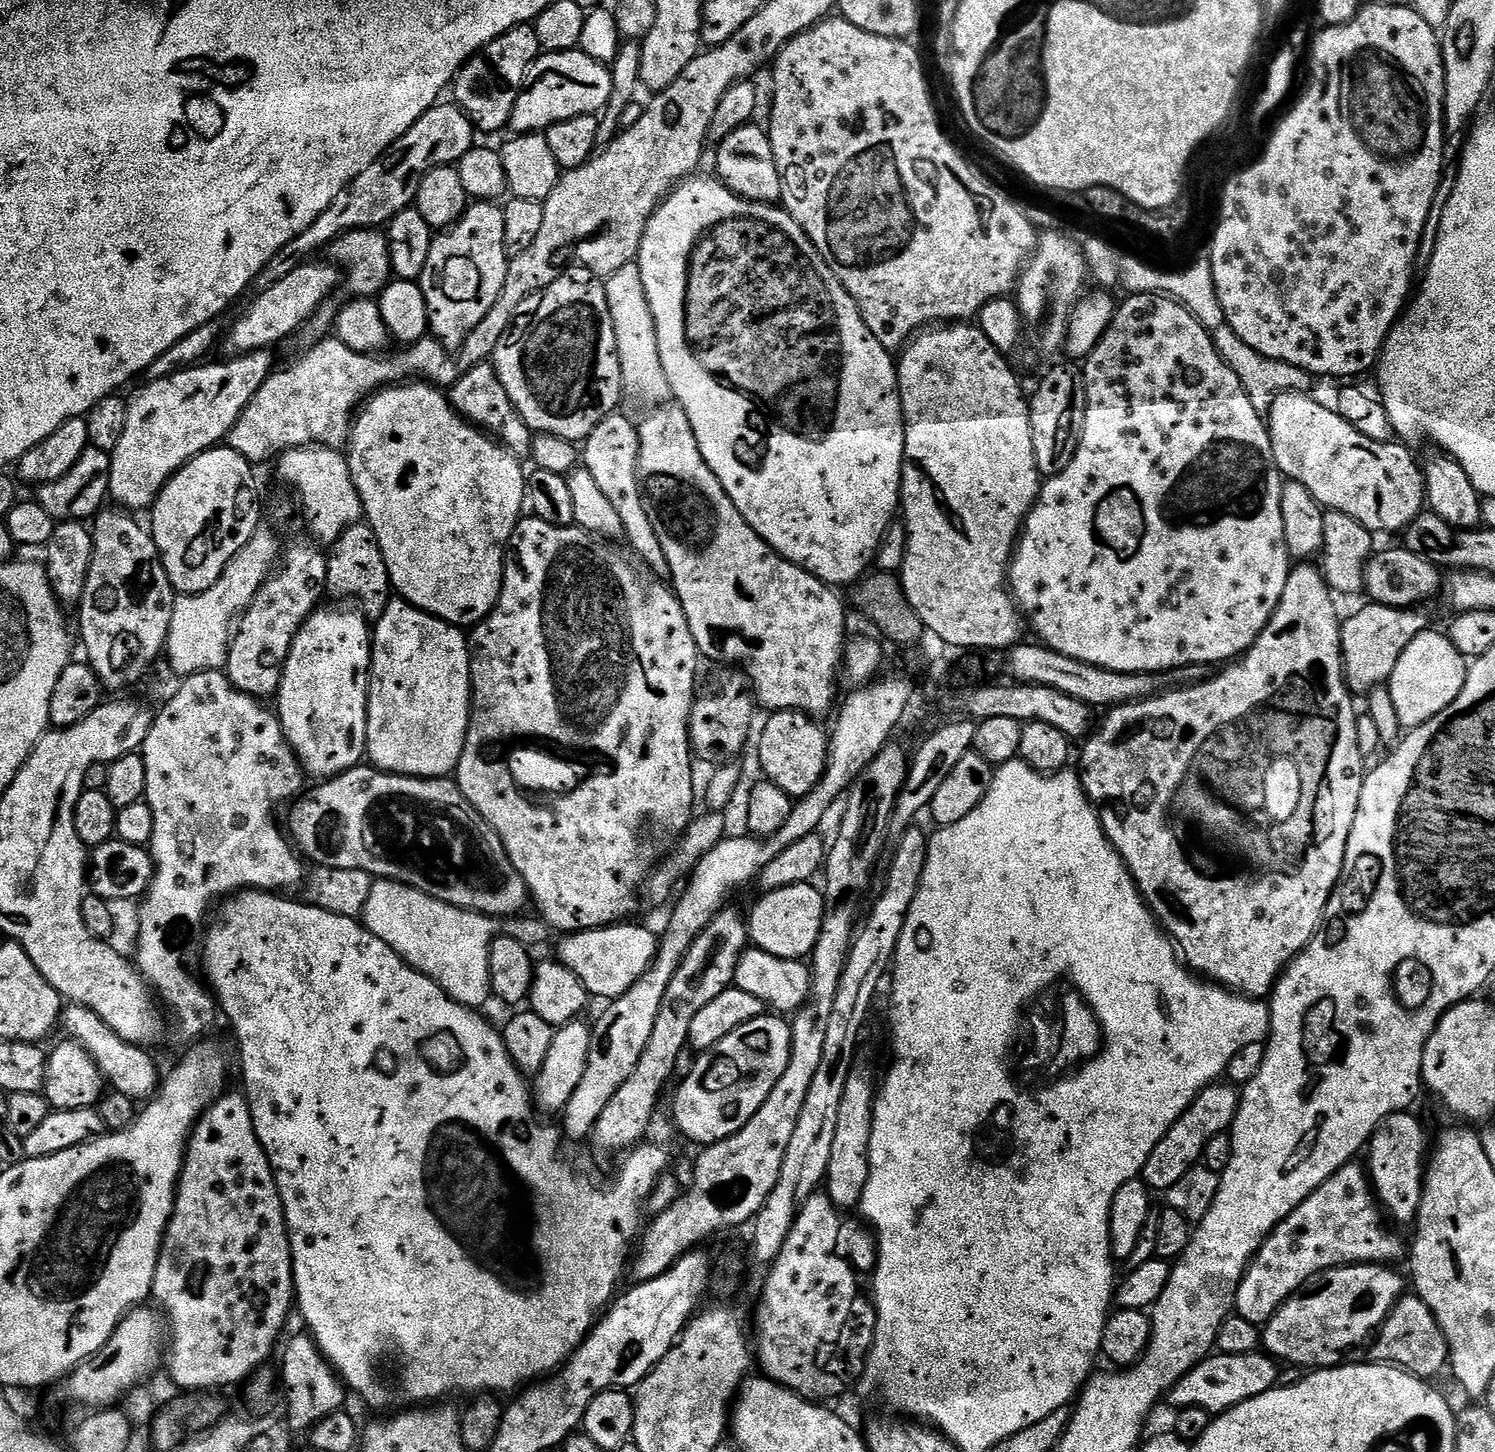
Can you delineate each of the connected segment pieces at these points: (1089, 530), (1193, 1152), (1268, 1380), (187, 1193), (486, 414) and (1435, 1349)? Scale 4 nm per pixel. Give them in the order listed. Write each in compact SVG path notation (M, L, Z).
M1138 293L1129 295L1125 304L1121 303L1112 315L1108 329L1094 346L1094 350L1086 357L1082 364L1084 373L1084 389L1086 390L1086 418L1078 450L1074 454L1074 462L1062 470L1062 474L1047 477L1043 481L1040 495L1036 498L1036 505L1029 512L1024 527L1018 537L1018 543L1013 551L1008 565L1008 582L1012 599L1020 609L1027 627L1036 631L1035 639L1043 643L1046 648L1053 648L1058 654L1066 654L1066 658L1074 658L1078 662L1086 662L1090 666L1105 668L1111 672L1171 672L1173 668L1188 668L1192 664L1213 666L1223 665L1225 662L1235 661L1251 648L1252 643L1262 634L1264 627L1270 622L1278 602L1282 598L1282 590L1286 590L1286 578L1290 571L1290 557L1286 546L1286 534L1282 530L1282 490L1285 481L1280 475L1278 466L1274 462L1274 454L1270 446L1270 434L1265 417L1250 402L1238 374L1226 366L1226 362L1218 354L1212 341L1212 332L1204 328L1178 301L1165 294Z
M1213 1082L1203 1088L1198 1093L1196 1101L1176 1119L1174 1126L1162 1138L1162 1142L1154 1146L1142 1173L1142 1179L1149 1189L1156 1194L1167 1193L1168 1188L1174 1186L1178 1178L1182 1178L1182 1174L1197 1167L1201 1163L1204 1147L1210 1142L1210 1138L1223 1136L1233 1127L1241 1102L1241 1093L1231 1083Z
M1260 1350L1246 1354L1210 1354L1175 1384L1172 1391L1167 1393L1166 1400L1176 1410L1201 1408L1209 1414L1228 1412L1234 1406L1250 1398L1258 1398L1258 1394L1266 1394L1271 1388L1277 1387L1276 1367L1277 1361Z
M229 1091L219 1100L215 1100L192 1127L192 1134L184 1149L184 1165L180 1168L180 1179L176 1181L176 1200L172 1203L172 1216L169 1217L164 1230L164 1240L160 1243L160 1253L154 1270L151 1299L157 1300L164 1307L163 1315L166 1317L166 1328L170 1333L170 1339L166 1344L166 1368L168 1364L168 1376L180 1388L228 1388L231 1384L238 1384L244 1379L247 1381L265 1365L263 1363L271 1354L288 1315L291 1312L293 1315L294 1312L292 1247L288 1241L288 1224L284 1220L284 1203L280 1197L280 1188L276 1184L272 1164L256 1136L248 1101L239 1091L236 1092Z
M491 363L475 364L466 374L462 374L462 378L458 378L455 384L451 385L450 399L453 408L468 423L475 424L489 434L495 434L515 456L524 458L531 453L534 433L518 414L514 402L510 402L510 394L506 394L506 386L502 386Z
M1405 1294L1401 1296L1397 1304L1392 1307L1392 1313L1384 1319L1378 1331L1375 1333L1372 1344L1371 1359L1377 1364L1387 1364L1393 1368L1402 1368L1412 1376L1417 1376L1419 1380L1431 1381L1432 1376L1436 1376L1440 1371L1445 1371L1448 1364L1448 1343L1426 1302L1422 1302L1415 1294Z

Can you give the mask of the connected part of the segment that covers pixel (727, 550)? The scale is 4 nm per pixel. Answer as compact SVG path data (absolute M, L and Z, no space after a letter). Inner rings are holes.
M669 406L661 407L659 410L652 410L648 417L645 418L644 421L639 421L638 427L640 430L640 487L644 494L644 503L648 506L648 513L650 514L650 522L654 522L654 534L658 534L658 542L662 546L662 550L664 551L664 557L666 558L666 562L668 563L668 567L666 569L667 575L672 575L672 580L670 579L671 587L674 589L676 597L680 600L680 605L682 606L682 610L686 614L686 622L690 626L690 634L694 634L694 642L696 643L696 651L699 653L701 657L704 656L708 660L717 660L718 663L724 664L732 664L728 666L735 666L739 671L743 672L745 676L748 677L748 683L754 693L755 699L758 701L759 707L761 709L768 708L767 710L771 710L772 712L806 712L809 716L813 718L824 718L820 716L824 716L828 711L832 708L832 703L836 700L836 672L838 676L838 669L844 663L844 650L846 647L846 635L844 636L844 606L846 608L845 601L840 601L840 596L835 587L831 584L824 584L819 580L814 574L810 574L805 570L805 568L800 568L797 564L791 564L787 558L784 556L780 556L777 552L774 551L769 544L764 541L759 534L755 532L746 522L746 518L742 518L742 514L738 514L738 510L734 506L734 502L730 502L730 498L726 494L726 490L722 486L722 482L718 482L718 478L712 471L710 470L710 466L706 466L706 462L702 458L702 454L698 450L698 442L694 438L694 434L692 433L692 427L690 426L690 418L686 418L686 414L679 406L671 406L672 408L668 408Z

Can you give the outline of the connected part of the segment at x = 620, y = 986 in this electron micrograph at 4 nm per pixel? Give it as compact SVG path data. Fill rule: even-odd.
M621 922L610 924L606 928L589 928L565 935L561 939L564 941L560 944L558 959L580 979L589 997L601 996L604 1002L617 1000L642 978L642 974L646 974L646 970L655 960L657 933L632 923Z

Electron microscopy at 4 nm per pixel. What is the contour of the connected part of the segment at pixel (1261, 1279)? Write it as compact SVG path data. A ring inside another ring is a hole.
M1353 1162L1342 1166L1268 1235L1240 1280L1235 1315L1246 1318L1246 1322L1251 1324L1263 1326L1284 1301L1322 1272L1344 1268L1348 1264L1392 1266L1397 1263L1395 1260L1403 1256L1405 1259L1405 1241L1403 1244L1391 1232L1393 1229L1386 1223L1370 1191L1370 1177L1358 1165Z

